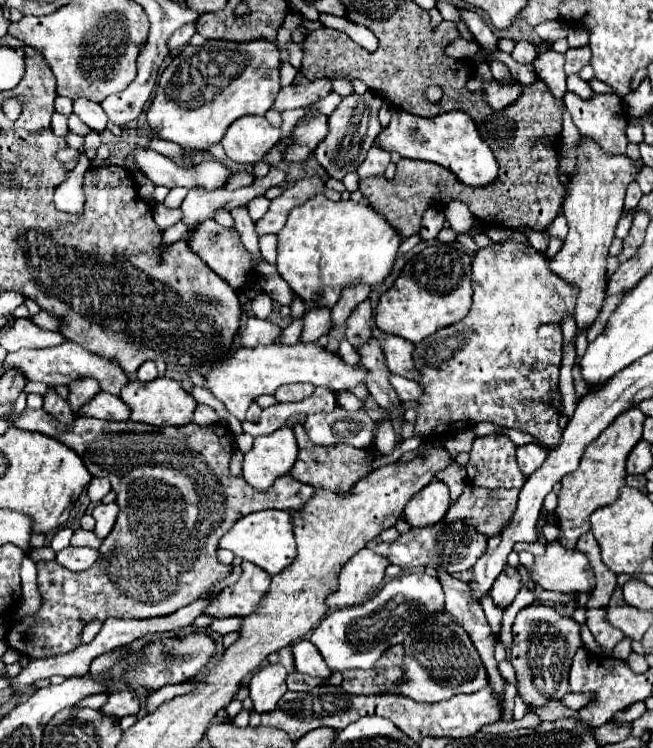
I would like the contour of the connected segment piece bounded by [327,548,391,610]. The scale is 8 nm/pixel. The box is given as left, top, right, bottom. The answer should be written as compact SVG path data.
M369 548L359 550L347 566L343 566L343 574L339 576L339 590L331 596L327 596L329 608L345 608L363 604L381 588L381 582L385 578L385 568L391 562L387 562L385 556L375 554Z

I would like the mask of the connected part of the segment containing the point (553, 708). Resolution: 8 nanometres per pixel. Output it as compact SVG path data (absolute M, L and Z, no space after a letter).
M551 700L551 702L547 702L545 706L531 708L531 712L537 714L541 722L557 722L557 720L561 720L561 718L575 718L575 720L579 722L579 712L567 708L561 700Z

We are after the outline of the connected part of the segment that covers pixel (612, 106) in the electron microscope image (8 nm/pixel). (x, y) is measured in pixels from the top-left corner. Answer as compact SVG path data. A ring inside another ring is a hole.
M567 92L565 94L565 106L573 116L575 126L579 128L579 132L587 138L593 138L603 150L611 152L611 154L625 154L625 148L629 144L627 136L625 136L625 128L629 124L627 118L627 110L625 104L619 96L615 94L597 94L593 100L581 100L577 94Z

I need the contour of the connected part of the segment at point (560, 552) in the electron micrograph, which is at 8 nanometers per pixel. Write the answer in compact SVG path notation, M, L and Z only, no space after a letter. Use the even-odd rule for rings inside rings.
M559 542L547 544L547 552L533 560L529 578L543 590L565 594L591 592L595 586L587 556L579 550L563 550Z

